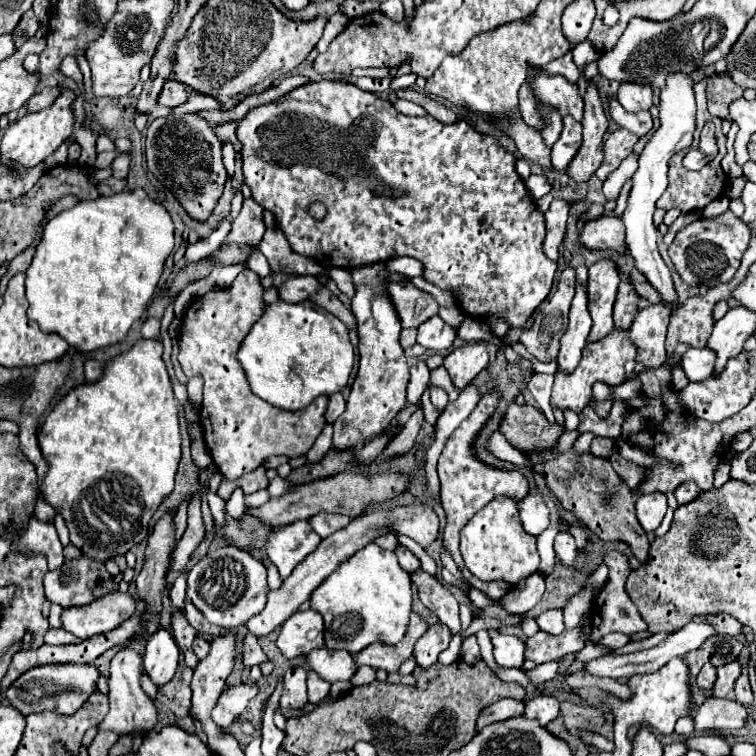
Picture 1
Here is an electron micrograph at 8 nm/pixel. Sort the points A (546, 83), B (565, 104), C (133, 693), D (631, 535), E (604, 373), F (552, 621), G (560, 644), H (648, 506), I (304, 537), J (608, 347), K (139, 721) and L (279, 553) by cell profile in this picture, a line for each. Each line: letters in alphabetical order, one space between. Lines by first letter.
A B
C K
D
E J
F
G
H
I L

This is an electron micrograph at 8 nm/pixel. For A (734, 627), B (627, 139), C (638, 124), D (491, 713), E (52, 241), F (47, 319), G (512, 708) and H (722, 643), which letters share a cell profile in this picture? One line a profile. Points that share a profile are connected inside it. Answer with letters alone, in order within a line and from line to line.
A
B
C
D G
E F
H

